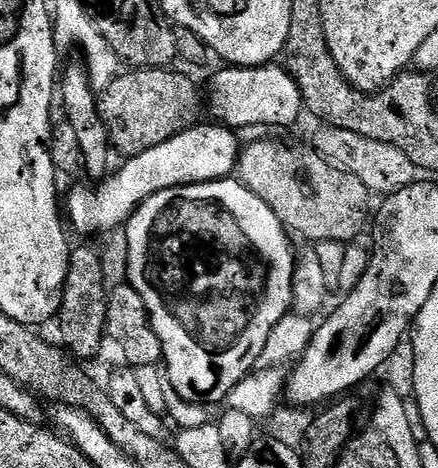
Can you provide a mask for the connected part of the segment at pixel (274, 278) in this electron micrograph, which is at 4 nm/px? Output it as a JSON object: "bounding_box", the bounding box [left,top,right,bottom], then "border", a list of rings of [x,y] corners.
{"bounding_box":[125,178,295,406],"border":[[[235,178],[218,180],[205,184],[191,184],[183,187],[166,189],[164,192],[155,193],[134,213],[125,225],[127,235],[128,274],[127,279],[145,298],[145,306],[151,315],[153,330],[157,330],[157,338],[163,343],[163,360],[171,379],[173,390],[183,400],[190,404],[214,406],[213,404],[226,401],[227,396],[238,383],[250,375],[258,362],[258,356],[265,346],[265,341],[277,324],[292,309],[292,278],[295,273],[295,254],[291,252],[291,244],[283,223],[269,209],[269,206],[257,197],[251,190]]]}

